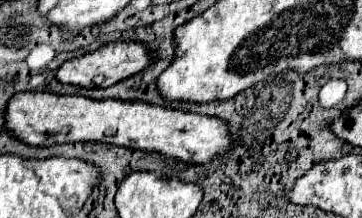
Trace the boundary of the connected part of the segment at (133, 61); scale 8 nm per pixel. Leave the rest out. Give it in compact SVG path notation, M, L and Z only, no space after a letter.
M109 42L101 48L97 48L95 52L89 52L81 58L73 58L69 62L65 62L59 70L57 70L57 80L63 84L77 84L77 86L85 86L85 88L107 88L113 86L141 70L145 70L149 64L153 62L149 48L143 42Z

